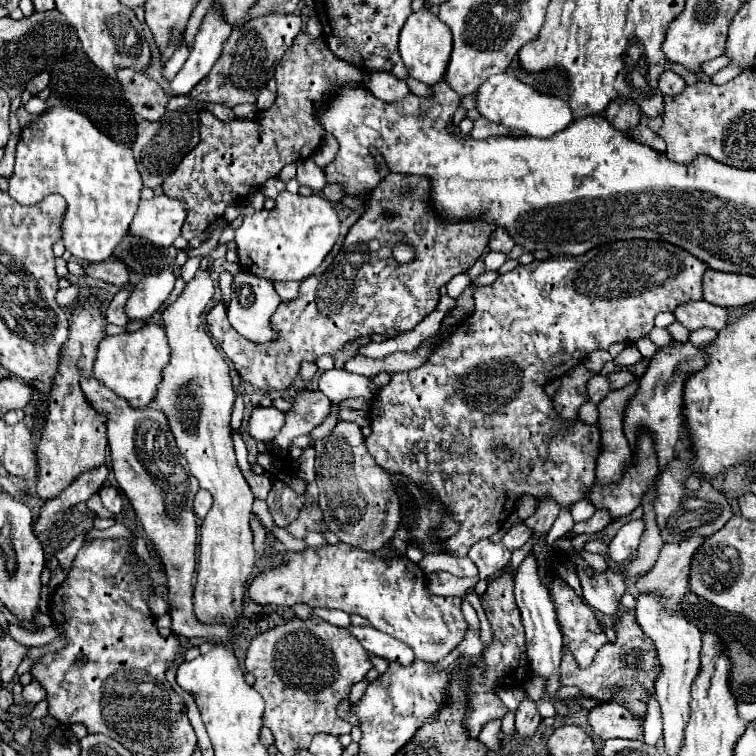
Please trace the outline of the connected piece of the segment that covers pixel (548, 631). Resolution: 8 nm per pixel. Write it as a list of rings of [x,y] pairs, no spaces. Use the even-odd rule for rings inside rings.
[[[532,554],[522,562],[522,566],[518,568],[518,574],[514,578],[514,598],[526,628],[526,652],[528,652],[528,660],[530,666],[536,670],[538,676],[546,678],[546,692],[554,694],[560,688],[558,682],[558,666],[560,666],[560,658],[562,658],[562,632],[556,620],[556,612],[554,606],[548,598],[548,590],[544,590],[540,578],[538,578],[538,566],[536,562],[532,562]]]

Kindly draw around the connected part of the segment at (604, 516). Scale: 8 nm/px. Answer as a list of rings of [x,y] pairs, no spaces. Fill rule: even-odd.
[[[598,510],[590,520],[576,524],[570,534],[572,534],[572,536],[576,536],[576,534],[596,534],[596,532],[604,530],[606,526],[610,526],[612,522],[614,522],[614,520],[612,520],[612,516],[610,516],[608,510]]]

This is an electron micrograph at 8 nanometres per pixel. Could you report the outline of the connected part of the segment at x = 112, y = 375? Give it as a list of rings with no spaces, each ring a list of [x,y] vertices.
[[[148,322],[136,332],[124,332],[108,336],[98,346],[98,356],[94,362],[94,378],[100,380],[116,396],[124,398],[132,408],[146,408],[162,380],[162,368],[168,364],[170,348],[162,326]]]

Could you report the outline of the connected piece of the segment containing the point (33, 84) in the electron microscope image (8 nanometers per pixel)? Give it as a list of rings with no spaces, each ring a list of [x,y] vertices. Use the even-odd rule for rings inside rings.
[[[42,72],[42,74],[38,74],[36,78],[32,78],[32,80],[26,84],[26,88],[28,88],[32,94],[38,94],[40,90],[44,90],[44,88],[48,86],[48,82],[50,82],[50,74],[48,74],[48,72]]]

